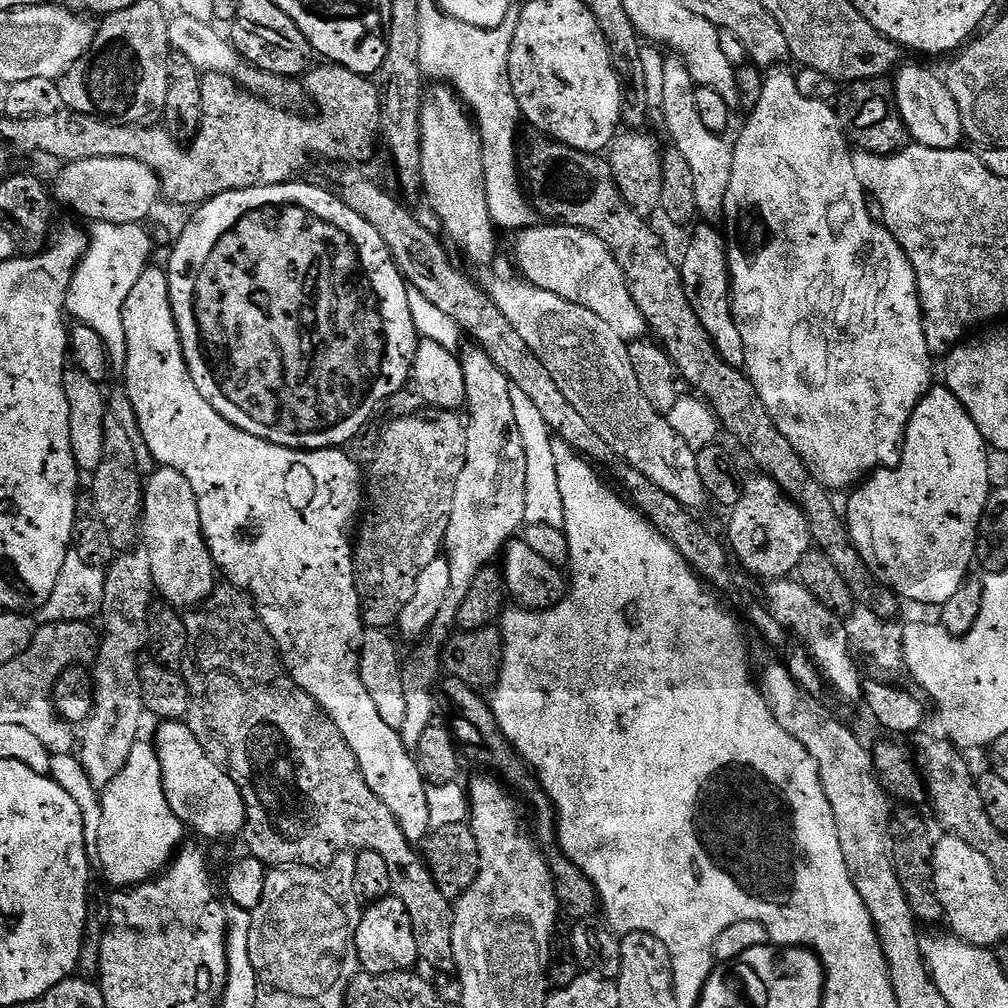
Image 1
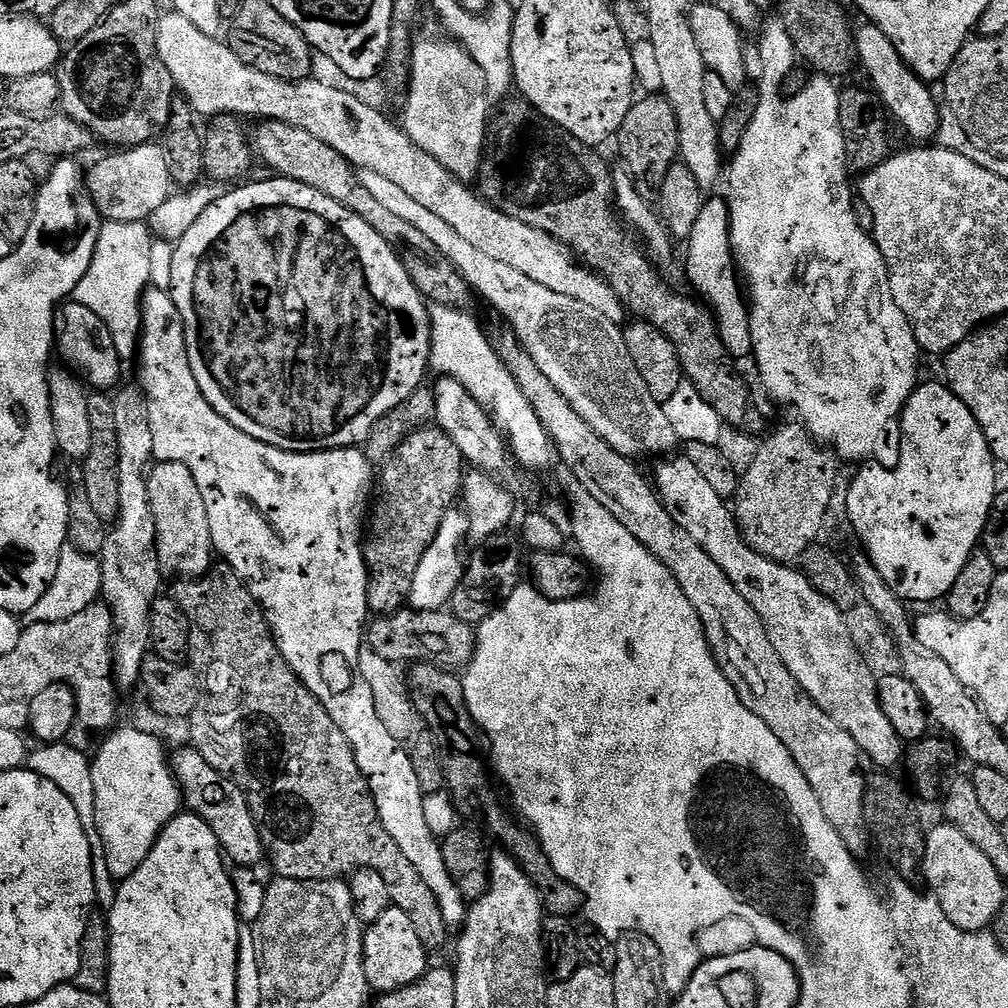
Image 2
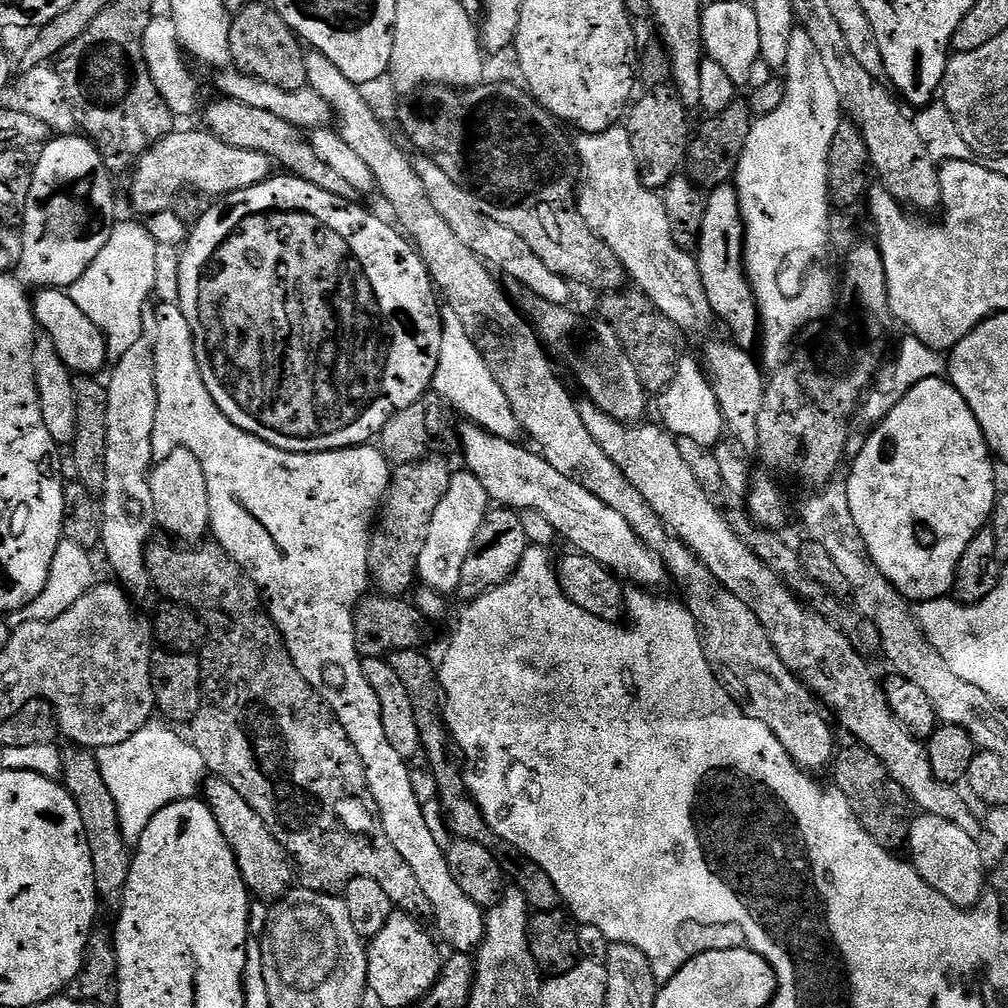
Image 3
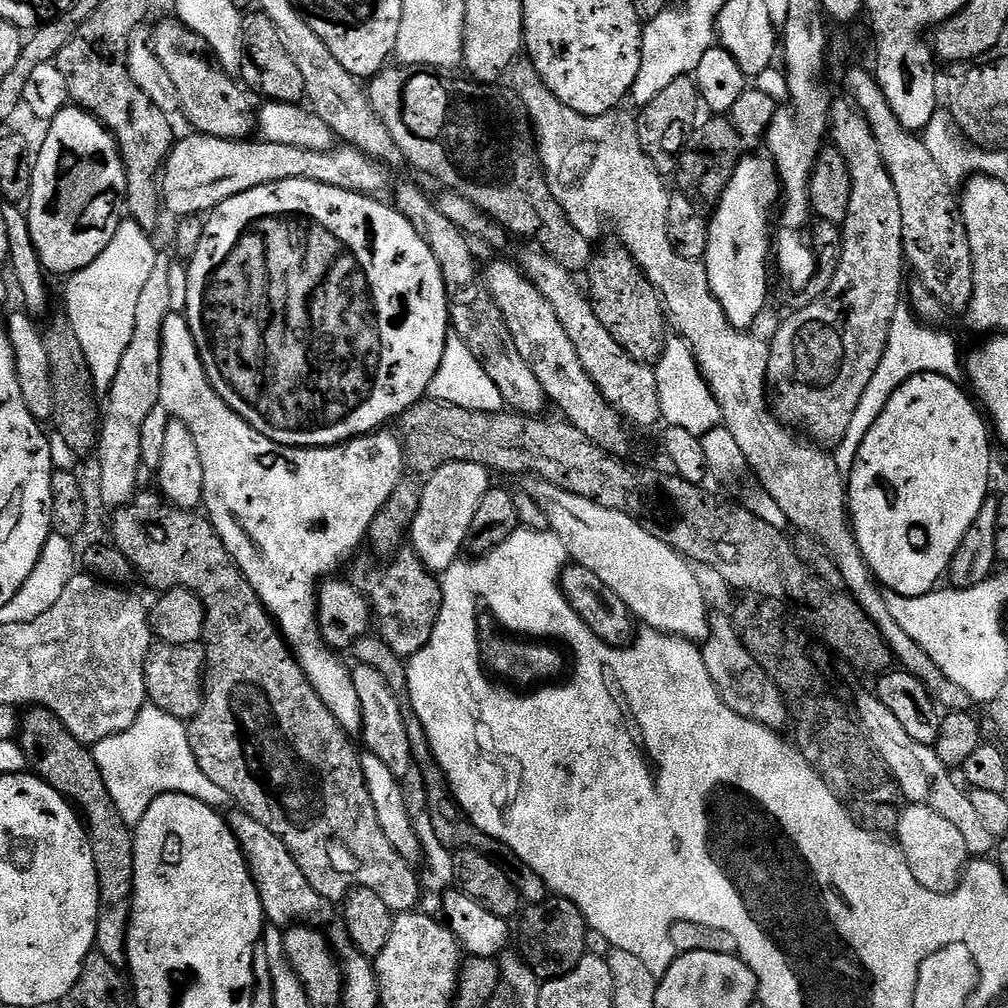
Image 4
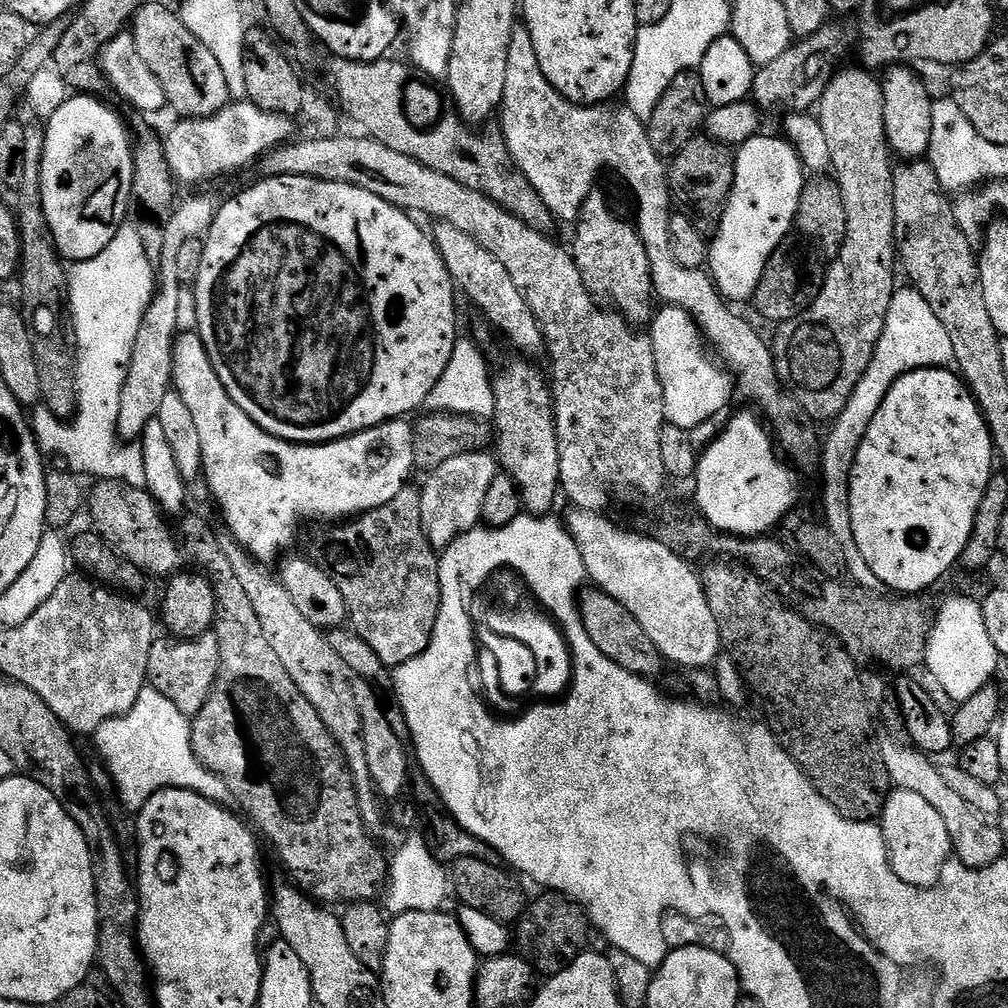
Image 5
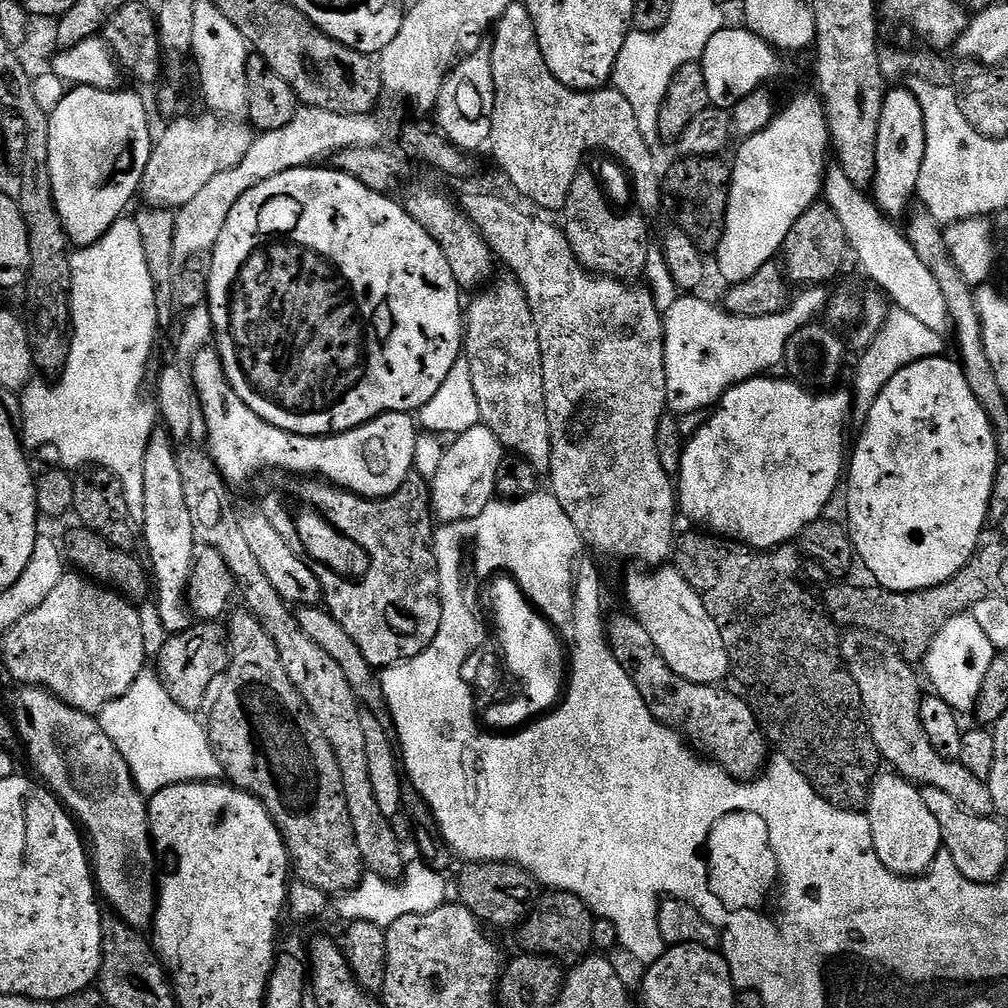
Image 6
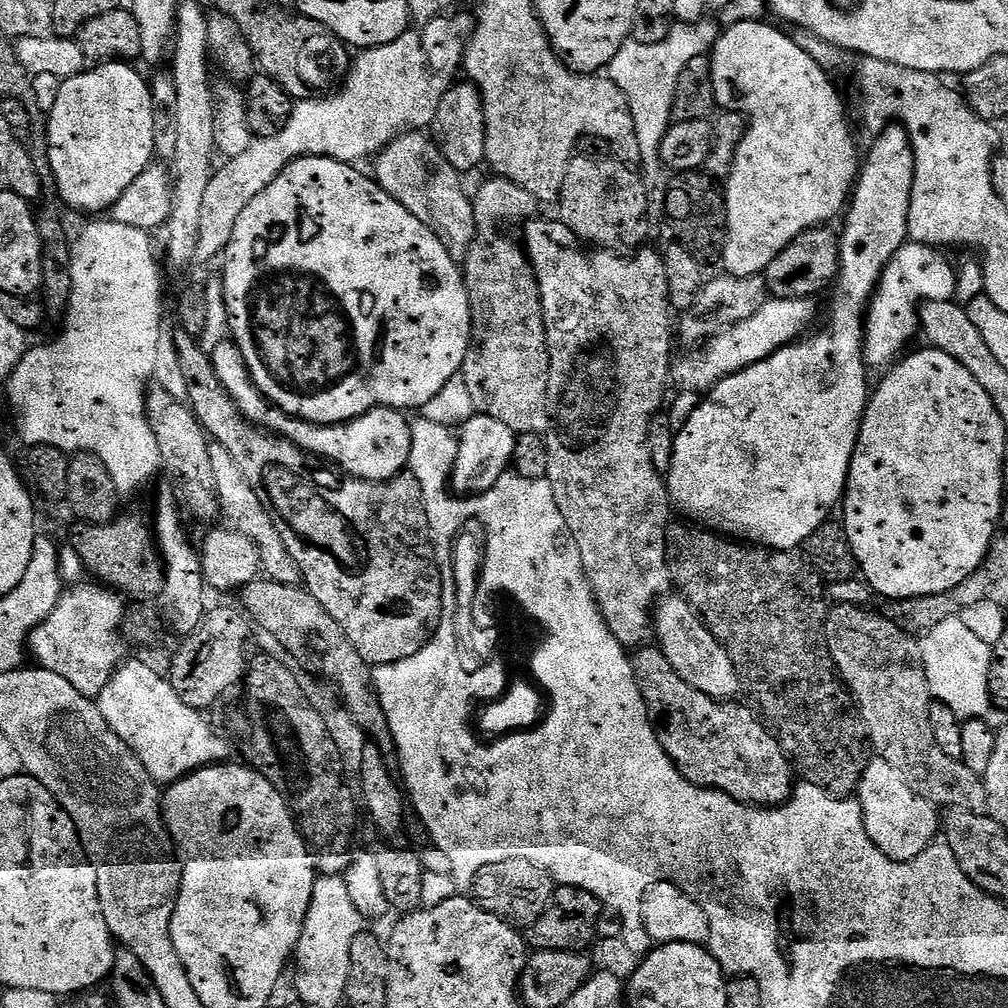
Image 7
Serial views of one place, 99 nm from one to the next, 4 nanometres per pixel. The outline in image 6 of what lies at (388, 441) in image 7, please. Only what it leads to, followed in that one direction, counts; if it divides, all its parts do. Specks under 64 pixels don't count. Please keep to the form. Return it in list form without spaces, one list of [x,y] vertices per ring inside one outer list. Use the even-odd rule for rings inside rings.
[[[212,346],[204,347],[193,358],[193,386],[196,389],[198,412],[201,417],[204,415],[204,428],[208,431],[207,451],[229,485],[244,484],[259,472],[279,470],[285,474],[315,476],[327,480],[337,488],[343,488],[345,492],[367,496],[370,500],[379,500],[382,496],[394,494],[408,481],[409,476],[413,475],[418,424],[407,412],[387,412],[375,416],[362,426],[351,428],[349,432],[338,432],[331,436],[303,436],[278,430],[278,426],[270,426],[270,422],[258,418],[258,414],[254,414],[254,410],[250,410],[250,406],[246,406],[246,402],[238,398],[234,386],[230,386],[226,378],[222,358]]]

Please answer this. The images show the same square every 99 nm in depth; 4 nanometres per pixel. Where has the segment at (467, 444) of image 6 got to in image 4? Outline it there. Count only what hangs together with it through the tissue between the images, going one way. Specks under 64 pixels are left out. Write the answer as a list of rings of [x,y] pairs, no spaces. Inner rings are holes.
[[[450,462],[427,477],[420,495],[420,506],[410,533],[411,551],[433,574],[442,574],[461,559],[464,543],[472,536],[472,523],[490,487],[489,469],[474,462]]]

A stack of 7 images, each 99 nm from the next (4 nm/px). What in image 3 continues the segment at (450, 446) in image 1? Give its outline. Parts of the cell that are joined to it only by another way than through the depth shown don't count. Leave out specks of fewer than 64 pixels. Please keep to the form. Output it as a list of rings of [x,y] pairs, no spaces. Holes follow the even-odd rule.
[[[432,454],[427,460],[402,464],[393,471],[388,494],[368,544],[368,570],[375,587],[377,584],[383,595],[403,597],[404,591],[412,583],[417,583],[422,546],[426,546],[426,534],[430,534],[434,510],[438,510],[438,502],[442,502],[454,475],[454,468],[444,458],[443,455]]]

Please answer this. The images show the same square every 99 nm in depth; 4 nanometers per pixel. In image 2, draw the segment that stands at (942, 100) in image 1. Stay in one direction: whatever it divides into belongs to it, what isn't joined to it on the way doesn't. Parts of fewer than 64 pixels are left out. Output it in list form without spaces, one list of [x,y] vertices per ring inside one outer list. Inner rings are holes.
[[[860,22],[860,25],[857,23],[855,25],[855,28],[854,28],[854,39],[856,41],[856,57],[858,59],[859,67],[861,67],[861,66],[864,67],[864,72],[865,72],[866,75],[868,75],[868,80],[869,80],[869,82],[867,81],[867,83],[870,85],[871,91],[875,92],[876,95],[879,96],[880,102],[881,102],[881,104],[884,105],[889,117],[891,117],[891,119],[893,121],[895,121],[895,123],[896,123],[896,120],[897,120],[897,122],[900,123],[901,126],[904,127],[905,130],[908,131],[909,134],[912,135],[914,139],[916,139],[916,140],[913,140],[913,141],[916,141],[916,142],[931,141],[931,140],[928,140],[928,139],[930,139],[931,136],[932,136],[932,139],[933,139],[933,137],[935,137],[937,135],[937,133],[939,133],[940,118],[941,118],[941,115],[942,115],[941,105],[938,103],[938,100],[937,100],[938,105],[936,105],[936,100],[935,100],[934,97],[932,97],[931,90],[928,89],[928,88],[931,88],[931,87],[929,87],[929,85],[927,83],[925,83],[925,81],[918,79],[912,73],[912,71],[910,71],[908,69],[908,63],[905,62],[905,60],[903,60],[902,57],[898,54],[898,50],[894,46],[894,42],[890,42],[890,38],[886,38],[886,34],[882,34],[882,30],[878,30],[878,26],[874,26],[873,24],[870,24],[870,23],[867,23],[867,22]]]

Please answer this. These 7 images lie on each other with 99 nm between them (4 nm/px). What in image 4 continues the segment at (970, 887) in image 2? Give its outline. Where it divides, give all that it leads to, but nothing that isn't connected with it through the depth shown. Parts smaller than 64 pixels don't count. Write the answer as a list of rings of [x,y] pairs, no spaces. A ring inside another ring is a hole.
[[[909,803],[905,812],[899,813],[894,825],[898,847],[905,862],[910,866],[910,874],[918,878],[922,886],[931,892],[951,892],[960,883],[970,857],[962,834],[951,822],[946,822],[942,814],[934,814],[925,804]]]

